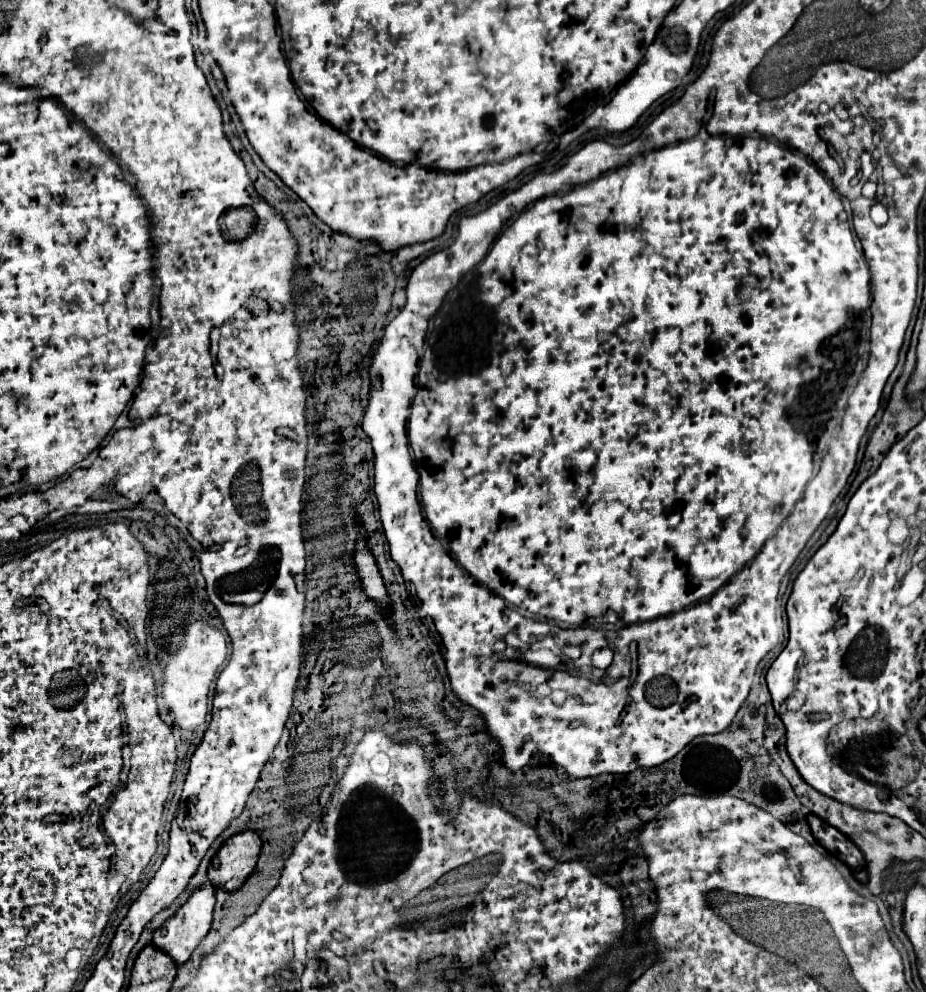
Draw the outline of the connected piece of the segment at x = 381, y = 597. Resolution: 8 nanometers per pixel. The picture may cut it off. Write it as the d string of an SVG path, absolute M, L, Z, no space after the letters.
M364 536L358 540L354 560L356 560L358 576L362 578L362 584L364 584L366 594L368 594L372 600L376 600L376 604L388 614L388 610L386 610L386 608L388 608L386 586L384 586L384 582L382 582L382 576L380 576L380 572L378 572L378 566L376 566L376 562L374 562L372 552L366 548Z

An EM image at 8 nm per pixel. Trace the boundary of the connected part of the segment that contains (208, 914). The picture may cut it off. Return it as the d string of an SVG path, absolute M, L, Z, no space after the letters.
M204 882L200 888L196 888L192 892L192 896L186 900L186 904L182 904L176 914L172 918L168 918L156 932L154 932L154 946L164 950L166 954L170 954L174 958L174 962L180 966L184 964L190 954L194 952L194 948L202 942L202 938L208 934L210 930L210 922L212 922L212 910L216 904L216 894L214 894L214 886L210 882Z

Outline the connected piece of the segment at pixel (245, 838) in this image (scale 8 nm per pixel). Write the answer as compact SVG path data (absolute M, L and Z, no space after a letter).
M242 830L230 836L212 858L208 880L216 888L224 888L228 892L238 890L252 874L260 856L260 848L262 838L254 830Z

